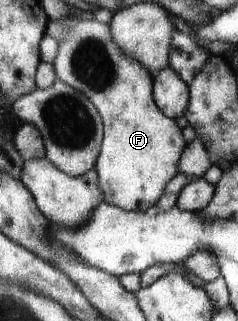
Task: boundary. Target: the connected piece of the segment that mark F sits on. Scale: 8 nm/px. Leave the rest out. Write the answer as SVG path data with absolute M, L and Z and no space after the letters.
M70 17L70 32L58 43L53 65L58 80L71 85L87 97L87 100L102 114L103 143L98 163L99 182L105 193L105 202L126 211L142 211L155 207L167 184L179 174L179 161L186 146L182 132L174 119L164 116L155 101L154 80L137 60L128 56L117 45L110 24L98 20L81 20Z

